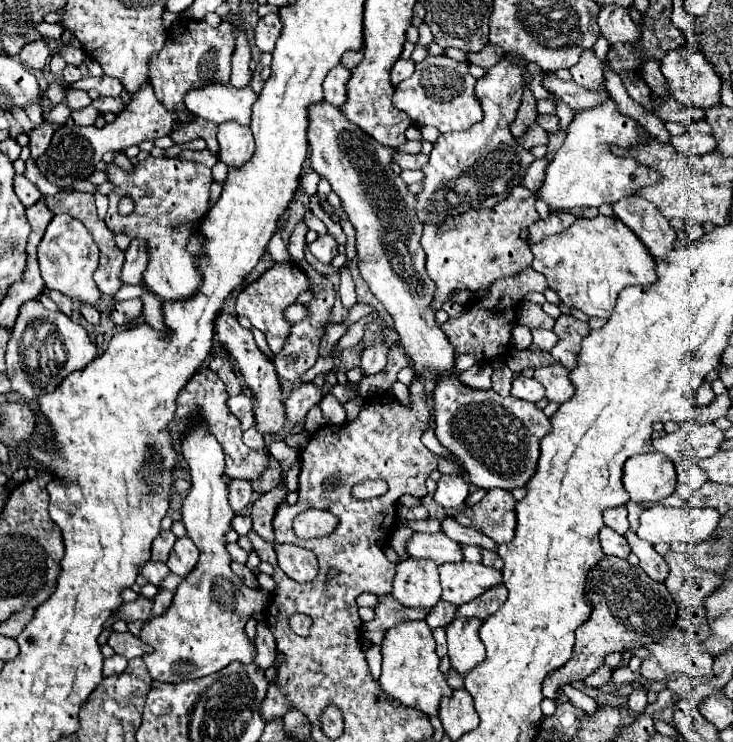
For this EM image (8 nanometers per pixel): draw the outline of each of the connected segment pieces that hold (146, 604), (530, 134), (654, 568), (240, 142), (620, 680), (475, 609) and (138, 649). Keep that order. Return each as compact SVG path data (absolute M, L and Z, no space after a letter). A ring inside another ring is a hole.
M139 596L135 602L123 602L123 606L119 606L119 610L115 610L113 616L119 616L123 622L131 622L131 620L149 620L149 612L151 612L153 600L151 598L143 598Z
M533 124L533 126L527 128L527 132L525 132L517 142L519 142L519 146L523 146L525 150L531 150L531 148L535 148L535 146L539 146L539 144L547 144L547 132L543 132L539 124Z
M627 532L625 534L627 542L629 542L629 548L633 554L637 554L639 558L639 566L643 568L643 572L653 578L655 582L663 582L667 578L667 564L663 560L663 556L659 556L653 546L649 542L643 542L641 538L637 538L635 532Z
M223 122L217 132L219 140L219 160L227 166L241 166L251 158L255 142L251 138L249 126L239 126L239 122Z
M629 666L613 670L613 678L611 678L611 682L613 682L613 684L627 684L627 682L640 682L644 685L654 683L653 680L645 680L645 678L641 678L639 674L631 672L631 670L629 670Z
M503 584L487 590L485 594L481 594L477 598L477 602L469 602L457 608L457 616L465 616L465 618L489 618L489 614L495 614L499 610L499 606L507 600L507 588Z
M113 632L113 634L109 636L109 642L107 642L107 644L115 650L115 654L119 654L119 656L123 656L123 658L127 658L127 660L137 658L137 656L143 656L143 654L149 652L149 646L143 644L137 636L133 636L133 634L129 634L129 632L125 632L125 634Z

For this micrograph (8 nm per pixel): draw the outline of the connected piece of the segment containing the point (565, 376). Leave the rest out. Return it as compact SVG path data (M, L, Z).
M559 364L537 368L535 374L533 374L533 378L543 384L545 396L551 402L561 404L561 402L569 400L575 394L575 388L571 386L571 380L569 380L569 370L565 370Z

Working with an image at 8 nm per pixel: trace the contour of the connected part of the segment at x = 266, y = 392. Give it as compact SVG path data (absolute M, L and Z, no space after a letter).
M219 314L217 322L215 322L215 332L219 342L225 346L225 350L233 356L233 360L239 366L239 372L245 378L247 388L253 394L253 406L255 406L255 420L257 420L257 430L261 434L273 434L283 430L285 424L285 408L283 408L283 400L281 400L281 386L279 386L279 378L275 372L275 366L269 358L265 358L265 354L257 348L251 330L243 328L237 318L229 316L229 314Z

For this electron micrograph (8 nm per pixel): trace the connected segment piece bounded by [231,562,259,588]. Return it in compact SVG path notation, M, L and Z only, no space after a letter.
M231 562L231 570L243 580L243 584L245 586L249 586L249 588L259 588L259 584L257 584L257 578L255 578L255 574L245 566L245 564L237 564L237 562Z

